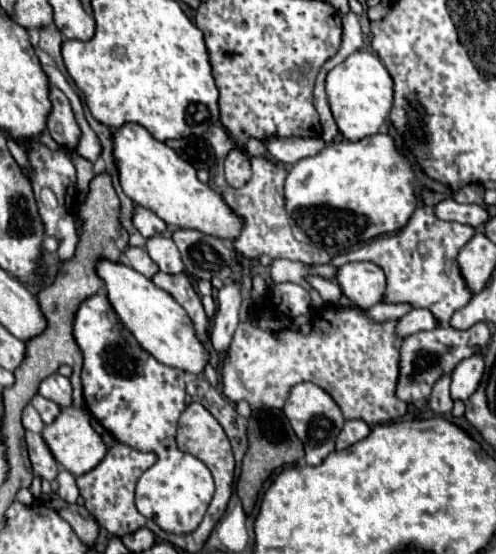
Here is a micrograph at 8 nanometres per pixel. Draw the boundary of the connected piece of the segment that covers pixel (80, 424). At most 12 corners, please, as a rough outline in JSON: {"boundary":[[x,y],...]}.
{"boundary":[[65,407],[43,429],[73,475],[101,463],[107,447],[83,409]]}

